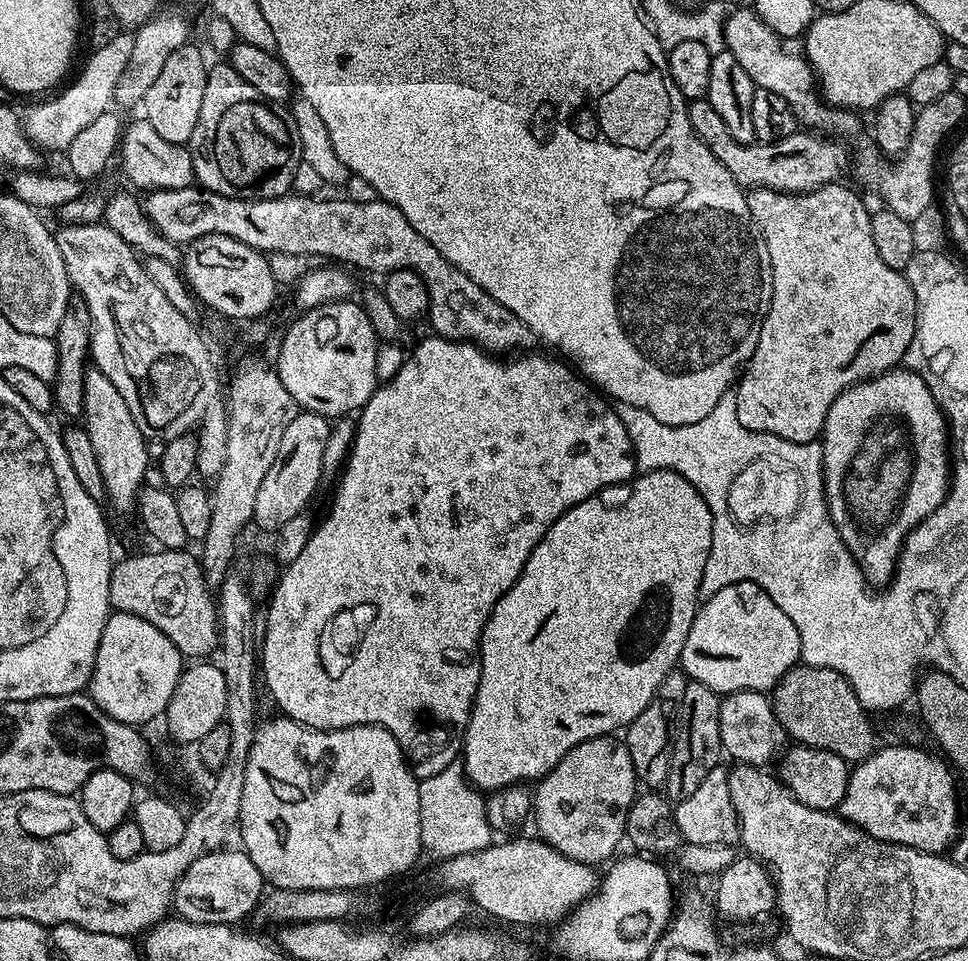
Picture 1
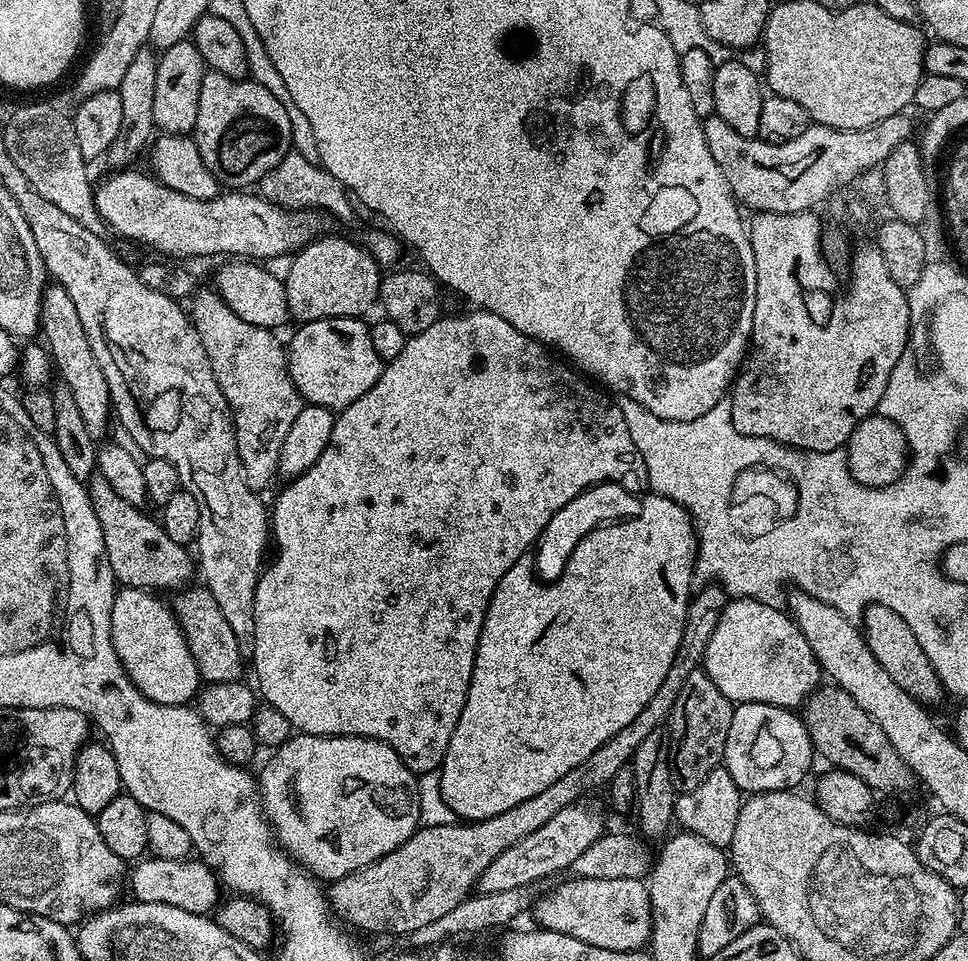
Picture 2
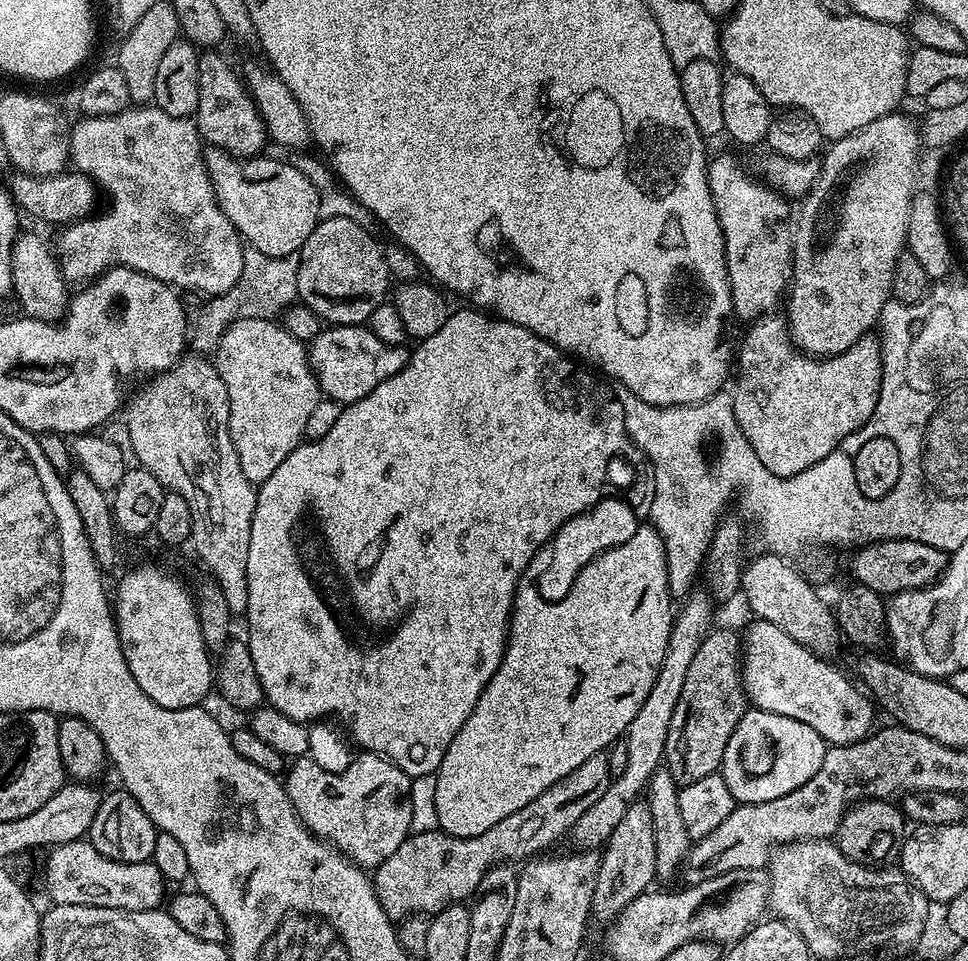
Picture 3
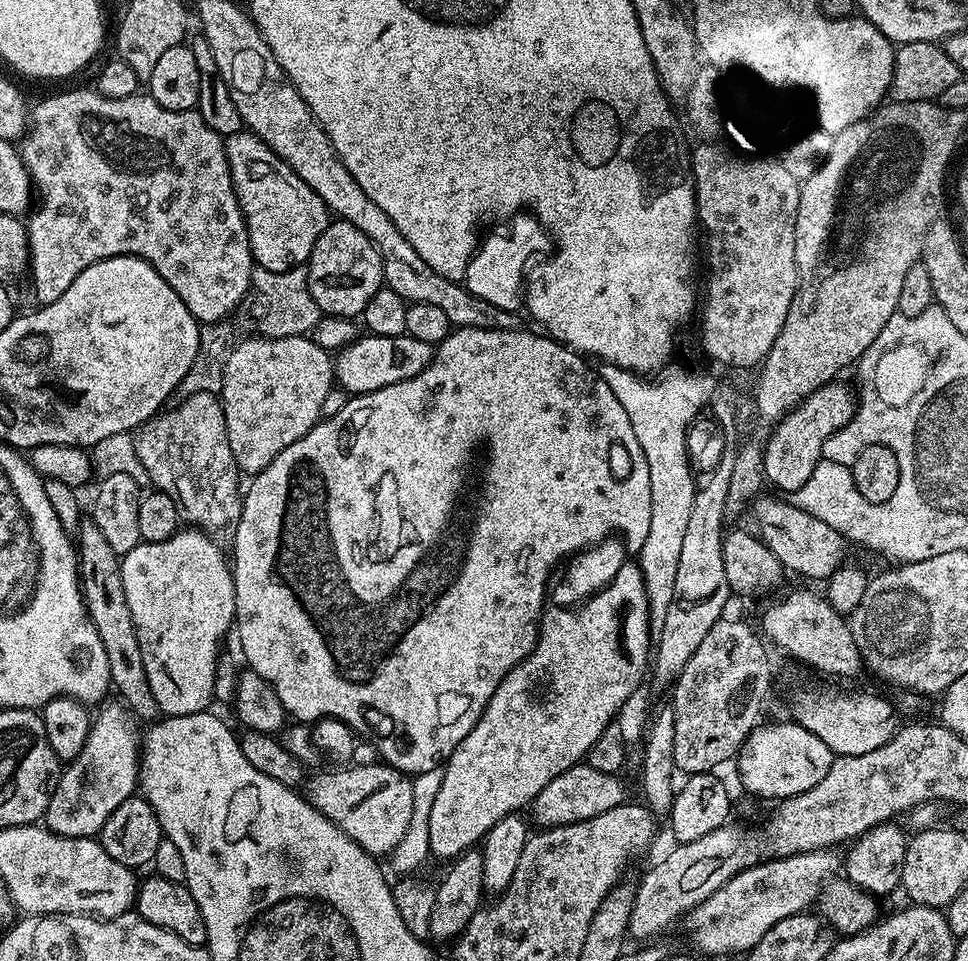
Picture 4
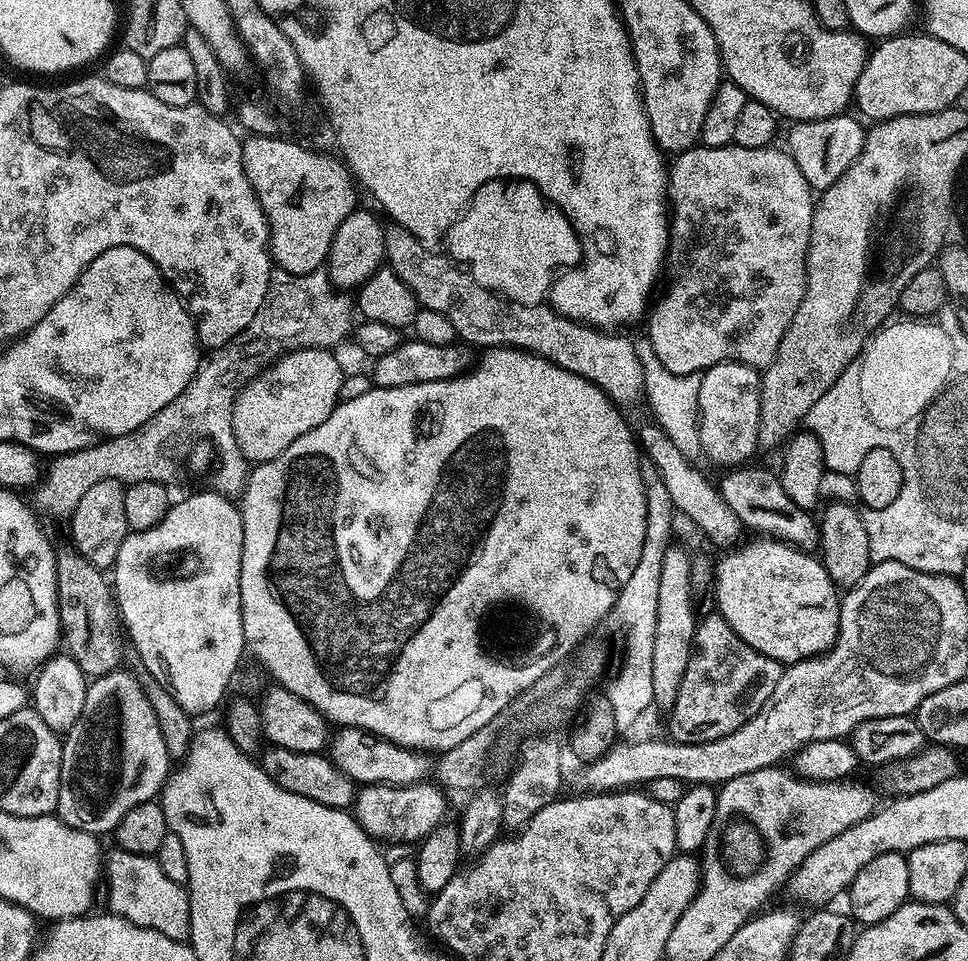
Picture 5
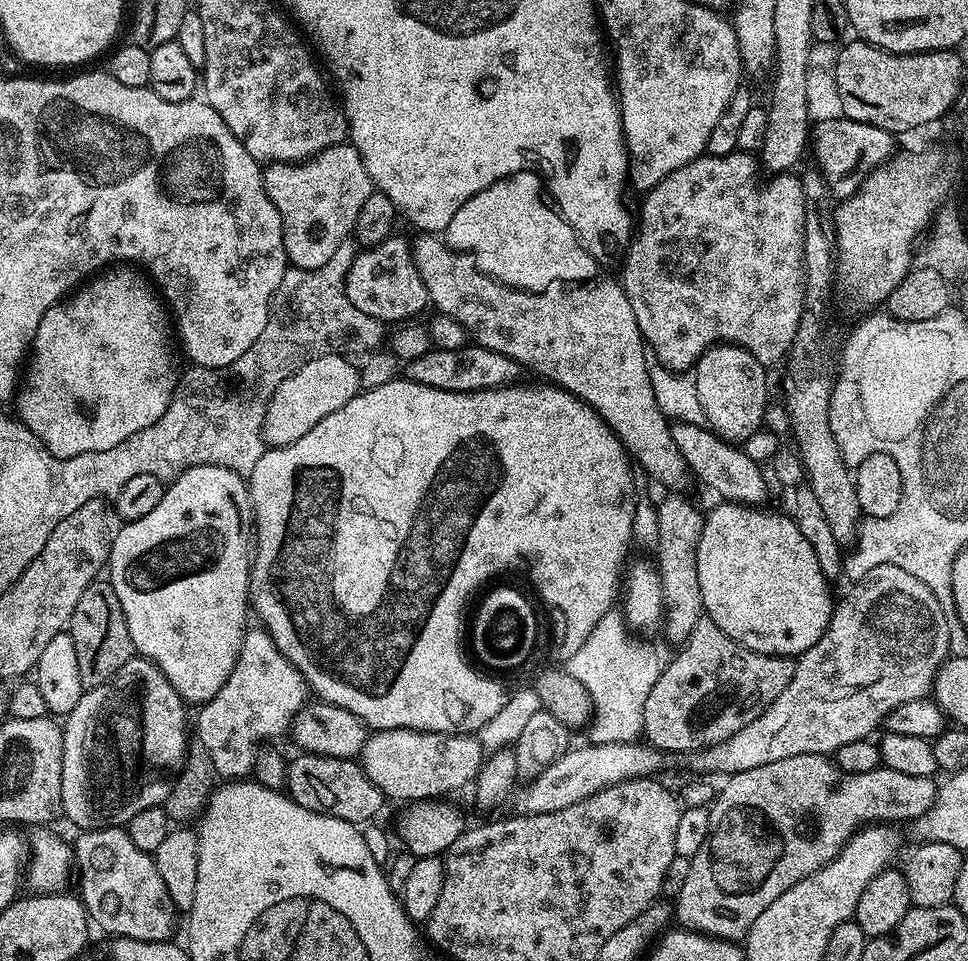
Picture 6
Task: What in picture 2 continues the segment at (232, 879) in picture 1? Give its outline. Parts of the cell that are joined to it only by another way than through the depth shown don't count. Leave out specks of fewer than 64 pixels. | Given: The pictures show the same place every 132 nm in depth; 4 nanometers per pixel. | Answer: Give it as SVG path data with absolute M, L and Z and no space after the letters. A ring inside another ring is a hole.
M144 858L131 869L131 894L142 903L166 903L196 915L211 913L221 903L222 885L215 872L199 858L187 860L158 860ZM137 867L137 868L136 868Z

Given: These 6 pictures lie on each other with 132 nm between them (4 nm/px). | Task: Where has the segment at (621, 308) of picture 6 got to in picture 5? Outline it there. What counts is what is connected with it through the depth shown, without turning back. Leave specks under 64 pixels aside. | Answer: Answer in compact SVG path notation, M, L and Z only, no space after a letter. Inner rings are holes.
M391 222L383 227L387 267L398 274L398 278L411 290L420 308L446 314L454 325L457 337L464 340L465 345L480 347L480 350L522 348L535 356L545 356L550 362L594 382L617 402L630 400L641 393L644 366L640 363L637 345L632 345L624 334L609 334L589 328L587 324L579 324L576 320L567 320L543 303L530 306L501 299L496 293L480 286L467 271L459 272L447 255L439 256L436 250L414 238L410 230ZM652 426L652 429L642 436L642 448L650 459L656 463L658 479L664 484L664 492L670 494L672 507L677 513L689 516L696 523L696 528L716 548L732 550L740 543L740 532L742 525L734 510L726 506L726 502L720 497L720 489L715 483L711 484L694 465L682 450L674 446L674 442L665 435L662 428Z

